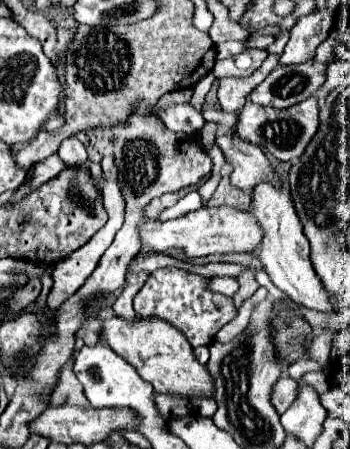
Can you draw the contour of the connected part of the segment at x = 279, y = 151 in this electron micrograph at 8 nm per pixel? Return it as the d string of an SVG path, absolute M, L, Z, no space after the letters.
M316 96L296 104L292 108L286 108L286 110L264 108L264 106L256 106L254 102L246 100L246 104L238 110L238 122L236 122L234 134L246 142L252 142L260 148L266 148L278 160L292 160L304 152L304 148L308 146L308 142L316 134L318 124L320 124L320 120L318 120Z

